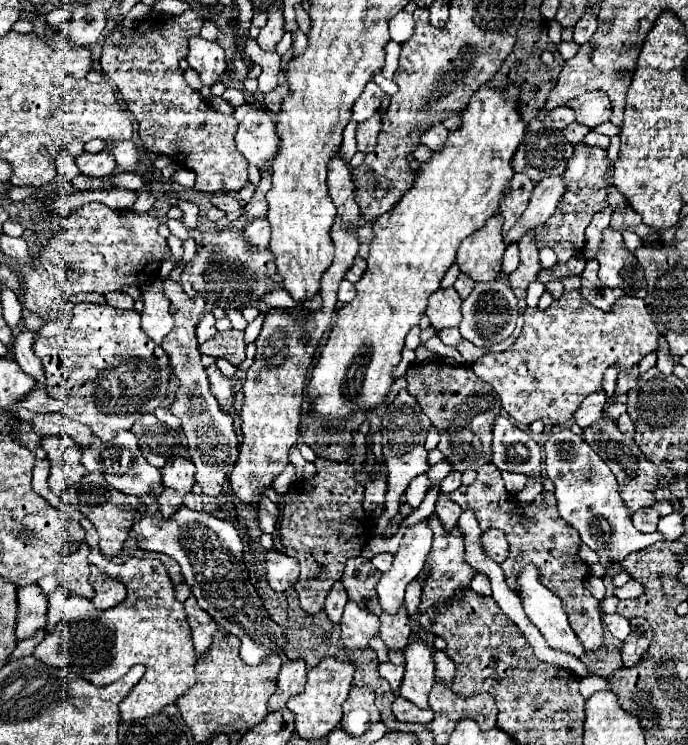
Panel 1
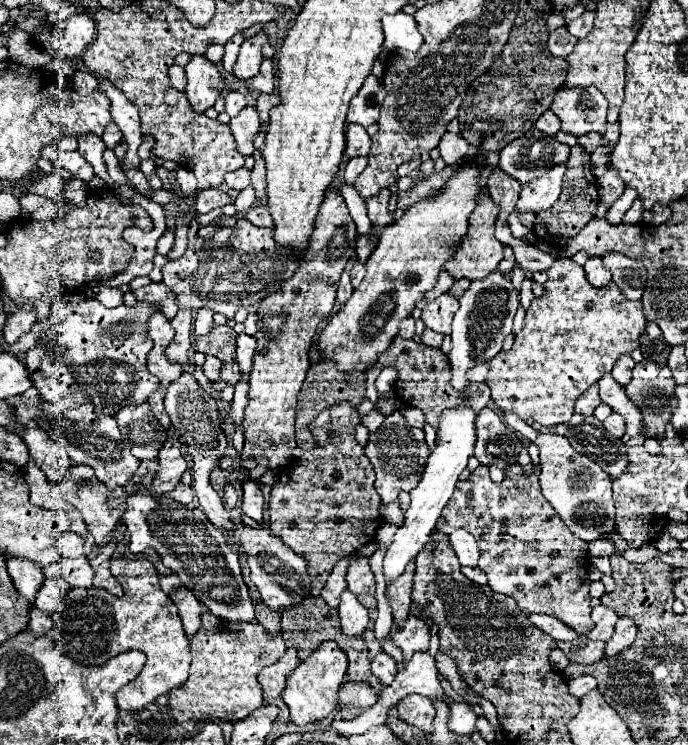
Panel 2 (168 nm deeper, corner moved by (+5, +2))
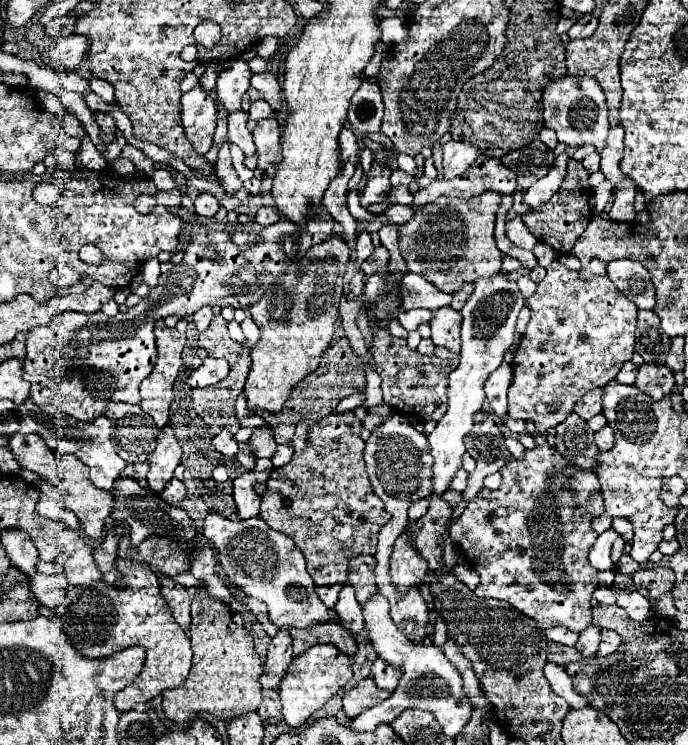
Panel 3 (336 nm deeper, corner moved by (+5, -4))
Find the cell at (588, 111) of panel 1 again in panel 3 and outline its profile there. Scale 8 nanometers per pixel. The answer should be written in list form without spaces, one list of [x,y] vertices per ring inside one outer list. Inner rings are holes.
[[[569,74],[551,82],[543,90],[543,122],[547,128],[553,128],[557,132],[559,142],[567,146],[593,144],[597,148],[597,154],[601,154],[609,132],[607,106],[601,86],[593,78]]]

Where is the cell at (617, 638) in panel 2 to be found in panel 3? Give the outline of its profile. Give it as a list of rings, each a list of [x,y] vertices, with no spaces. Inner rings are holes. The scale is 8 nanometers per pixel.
[[[603,630],[603,638],[601,638],[601,644],[599,644],[597,656],[613,654],[613,652],[619,650],[619,646],[621,646],[621,636],[613,630]]]

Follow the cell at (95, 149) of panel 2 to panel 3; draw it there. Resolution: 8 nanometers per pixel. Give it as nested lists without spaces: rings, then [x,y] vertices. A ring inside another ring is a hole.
[[[66,113],[64,117],[56,115],[59,120],[61,120],[60,124],[63,130],[67,133],[76,137],[77,140],[83,140],[84,134],[86,134],[81,123],[73,116],[73,114]]]

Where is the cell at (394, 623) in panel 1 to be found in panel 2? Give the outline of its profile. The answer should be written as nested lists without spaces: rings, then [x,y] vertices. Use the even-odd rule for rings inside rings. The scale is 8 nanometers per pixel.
[[[415,562],[407,564],[405,572],[399,578],[395,578],[391,584],[387,584],[387,594],[389,594],[393,618],[395,618],[397,624],[403,624],[403,620],[407,620],[407,614],[409,614],[409,608],[411,608],[413,572],[415,572]]]

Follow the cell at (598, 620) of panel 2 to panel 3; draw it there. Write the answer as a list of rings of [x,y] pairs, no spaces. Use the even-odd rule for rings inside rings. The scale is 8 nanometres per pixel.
[[[593,624],[593,626],[589,626],[587,630],[583,630],[583,634],[579,634],[579,640],[577,640],[575,648],[577,648],[583,656],[595,656],[599,642],[601,642],[601,628]]]

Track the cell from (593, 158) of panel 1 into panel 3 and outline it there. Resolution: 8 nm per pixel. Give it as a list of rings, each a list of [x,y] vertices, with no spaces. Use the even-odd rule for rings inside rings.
[[[571,158],[569,166],[567,166],[567,176],[559,188],[559,194],[555,194],[555,198],[547,206],[541,206],[539,210],[529,210],[527,214],[521,216],[523,222],[529,226],[529,230],[533,232],[533,236],[539,242],[545,242],[551,248],[555,248],[557,254],[569,254],[573,250],[575,240],[587,228],[587,224],[591,220],[589,196],[593,190],[589,188],[587,178],[589,178],[589,172],[583,168],[583,164]]]

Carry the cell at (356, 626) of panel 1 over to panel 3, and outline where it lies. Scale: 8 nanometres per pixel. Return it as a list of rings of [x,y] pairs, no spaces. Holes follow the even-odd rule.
[[[349,584],[343,586],[339,592],[339,600],[335,604],[335,612],[341,620],[341,626],[351,630],[353,634],[363,632],[363,614],[361,614],[361,604],[355,600],[355,592]]]

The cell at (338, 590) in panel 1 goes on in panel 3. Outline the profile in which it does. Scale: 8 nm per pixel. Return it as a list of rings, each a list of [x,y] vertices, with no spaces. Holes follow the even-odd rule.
[[[341,584],[319,586],[319,588],[317,588],[317,596],[323,600],[323,604],[325,604],[327,608],[333,608],[333,606],[335,606],[335,602],[337,602],[337,594],[339,594],[339,590],[341,590],[341,588],[343,588]]]

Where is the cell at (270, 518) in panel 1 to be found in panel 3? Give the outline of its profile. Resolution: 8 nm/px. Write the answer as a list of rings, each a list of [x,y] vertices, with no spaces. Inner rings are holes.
[[[245,472],[233,480],[233,498],[237,504],[239,518],[257,518],[259,516],[259,502],[261,498],[253,490],[257,482],[265,482],[265,472]]]

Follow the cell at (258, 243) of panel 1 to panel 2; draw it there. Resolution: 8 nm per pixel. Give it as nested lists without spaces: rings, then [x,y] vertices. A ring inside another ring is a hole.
[[[263,204],[253,206],[253,208],[245,214],[245,218],[247,218],[251,224],[255,224],[255,226],[273,226],[273,224],[271,224],[271,214],[267,212],[267,206],[263,206]]]

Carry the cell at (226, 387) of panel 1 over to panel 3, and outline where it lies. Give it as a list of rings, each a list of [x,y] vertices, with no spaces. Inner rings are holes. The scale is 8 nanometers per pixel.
[[[205,358],[199,368],[195,368],[189,374],[189,386],[205,388],[221,382],[229,374],[229,364],[225,360],[215,360],[215,358]]]

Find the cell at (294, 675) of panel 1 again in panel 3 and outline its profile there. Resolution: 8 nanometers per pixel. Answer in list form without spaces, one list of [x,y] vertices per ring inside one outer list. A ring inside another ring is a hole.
[[[279,630],[279,634],[269,644],[269,654],[265,658],[265,672],[259,678],[259,684],[263,690],[277,688],[283,674],[287,672],[289,664],[293,660],[291,650],[291,636],[287,630]]]

